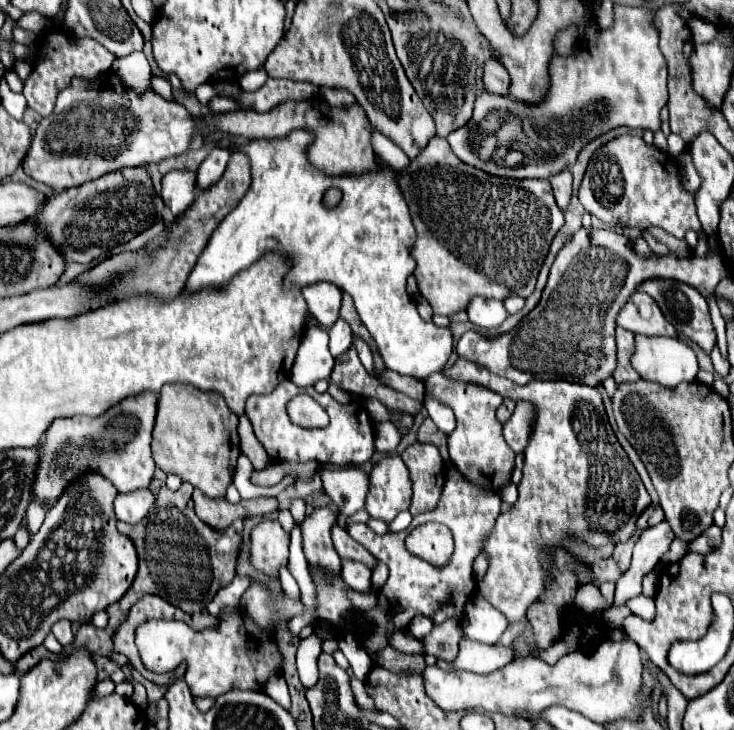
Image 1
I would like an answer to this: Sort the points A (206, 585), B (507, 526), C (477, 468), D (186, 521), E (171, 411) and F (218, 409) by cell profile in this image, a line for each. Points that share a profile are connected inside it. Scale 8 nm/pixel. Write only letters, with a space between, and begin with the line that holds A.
A D
B
C
E F

